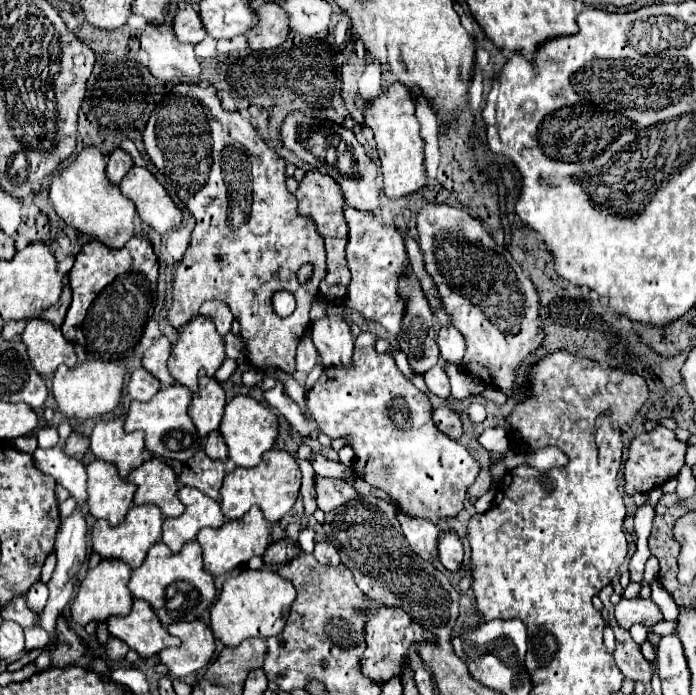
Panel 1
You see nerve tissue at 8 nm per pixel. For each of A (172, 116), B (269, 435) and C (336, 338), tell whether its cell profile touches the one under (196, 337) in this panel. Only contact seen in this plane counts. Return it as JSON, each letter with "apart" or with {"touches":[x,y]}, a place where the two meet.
{"A":{"touches":[189,321]},"B":"apart","C":"apart"}

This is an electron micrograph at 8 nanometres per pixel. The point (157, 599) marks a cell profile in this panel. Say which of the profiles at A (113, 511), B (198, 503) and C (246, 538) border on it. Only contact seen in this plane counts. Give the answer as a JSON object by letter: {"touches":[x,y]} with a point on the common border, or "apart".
{"A":"apart","B":{"touches":[179,550]},"C":{"touches":[202,558]}}

